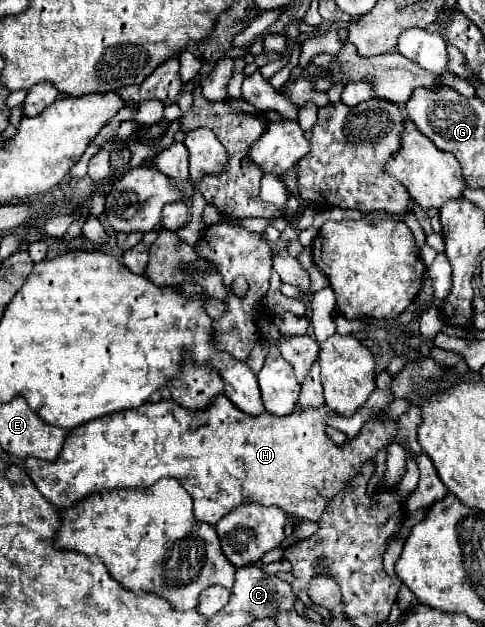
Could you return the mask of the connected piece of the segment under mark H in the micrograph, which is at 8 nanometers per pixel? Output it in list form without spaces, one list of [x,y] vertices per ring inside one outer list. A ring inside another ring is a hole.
[[[218,394],[204,410],[186,410],[173,400],[146,402],[136,410],[114,412],[72,428],[56,460],[44,462],[28,456],[24,460],[24,470],[40,494],[60,510],[72,508],[88,494],[100,490],[144,488],[146,480],[152,480],[154,484],[162,476],[172,476],[176,480],[184,480],[184,488],[196,500],[196,520],[200,522],[216,524],[222,516],[248,502],[256,502],[260,506],[278,506],[288,514],[318,522],[328,502],[340,490],[346,490],[348,482],[358,476],[358,470],[362,470],[366,462],[372,462],[380,450],[386,450],[398,434],[396,420],[382,420],[380,414],[374,414],[354,438],[334,444],[326,434],[326,420],[334,416],[338,414],[328,410],[328,406],[300,408],[284,418],[276,418],[276,414],[268,412],[250,416],[240,412],[224,394]]]

